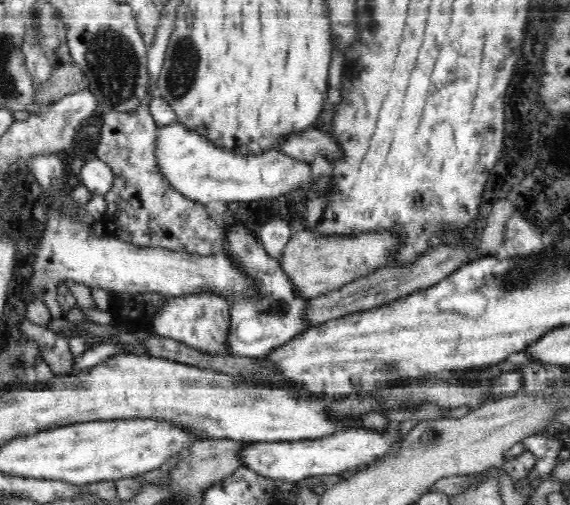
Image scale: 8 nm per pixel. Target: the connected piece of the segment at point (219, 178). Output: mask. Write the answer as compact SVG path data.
M176 122L159 128L155 158L163 178L177 193L204 205L209 202L275 200L295 190L303 190L312 198L331 198L335 194L335 181L331 176L313 175L309 163L295 160L281 150L244 155L242 158L241 154L215 147L209 139Z

